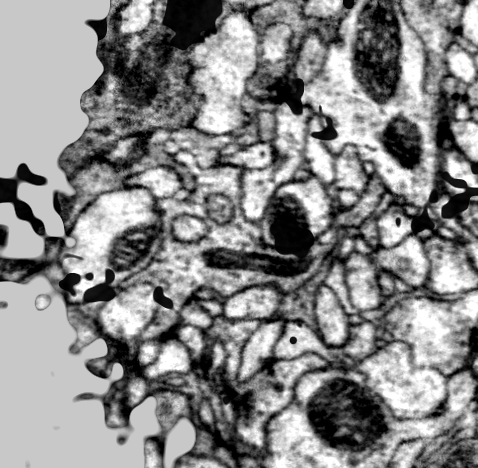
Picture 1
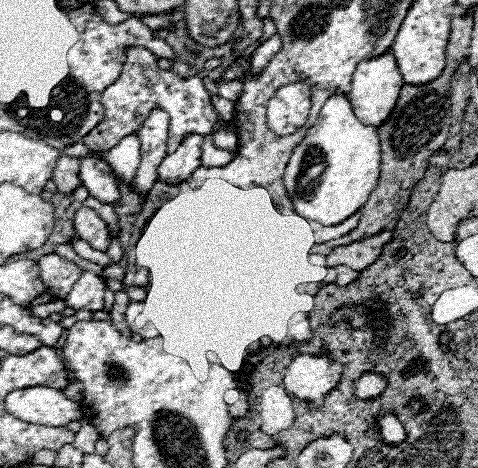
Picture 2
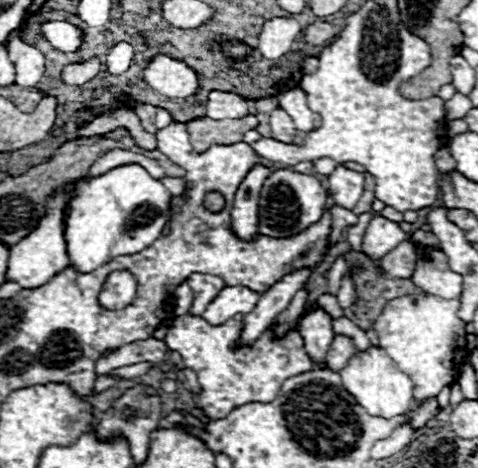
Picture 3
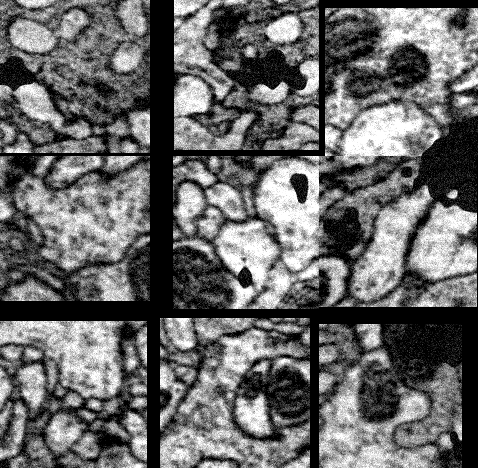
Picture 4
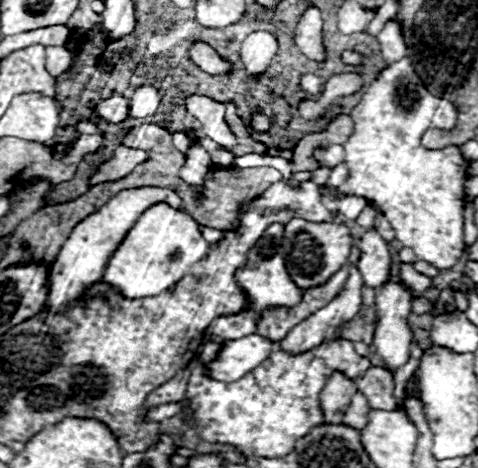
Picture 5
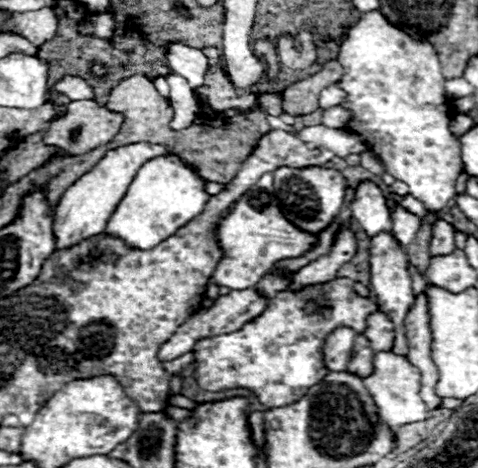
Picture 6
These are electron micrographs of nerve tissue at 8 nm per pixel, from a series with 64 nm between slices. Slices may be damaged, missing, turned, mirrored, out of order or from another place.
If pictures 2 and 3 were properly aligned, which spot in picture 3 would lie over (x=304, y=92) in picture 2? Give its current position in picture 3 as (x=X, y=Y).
(x=95, y=298)

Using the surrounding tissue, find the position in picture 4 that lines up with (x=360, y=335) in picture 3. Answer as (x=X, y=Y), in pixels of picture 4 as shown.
(x=231, y=200)

